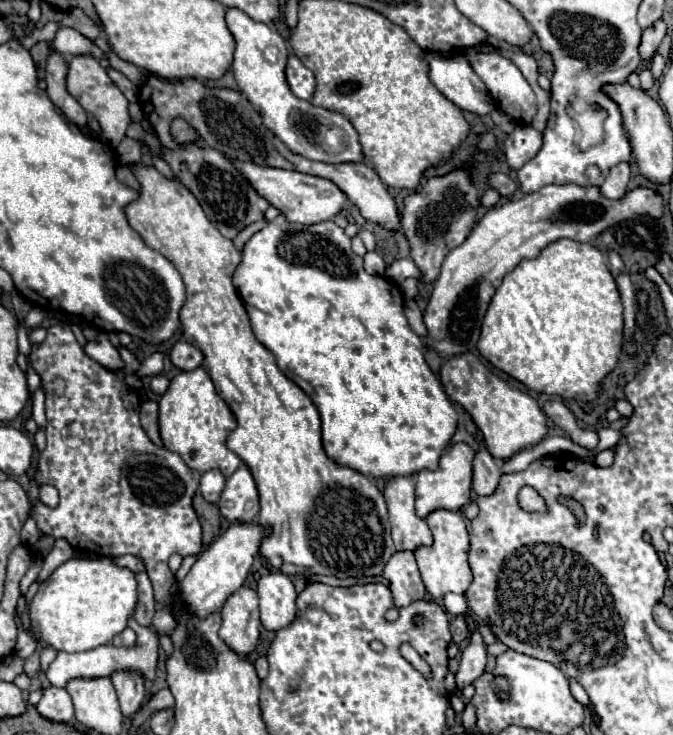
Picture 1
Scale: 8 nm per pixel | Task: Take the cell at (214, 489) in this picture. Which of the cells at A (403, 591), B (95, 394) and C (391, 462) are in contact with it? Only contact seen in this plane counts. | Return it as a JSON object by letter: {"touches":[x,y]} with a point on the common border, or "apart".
{"A":"apart","B":{"touches":[198,482]},"C":"apart"}

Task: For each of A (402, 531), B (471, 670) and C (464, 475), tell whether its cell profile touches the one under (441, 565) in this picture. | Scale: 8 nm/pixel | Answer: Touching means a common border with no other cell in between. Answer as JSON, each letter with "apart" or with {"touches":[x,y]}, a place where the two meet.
{"A":{"touches":[431,534]},"B":"apart","C":{"touches":[442,508]}}

